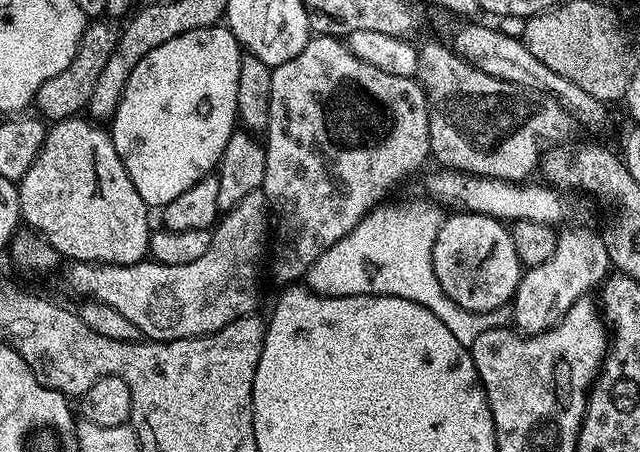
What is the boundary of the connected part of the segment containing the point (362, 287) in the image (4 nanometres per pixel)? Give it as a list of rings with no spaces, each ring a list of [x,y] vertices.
[[[417,207],[414,211],[381,211],[385,209],[374,210],[358,223],[357,228],[349,235],[345,235],[331,249],[327,249],[327,253],[323,253],[323,257],[319,257],[319,261],[315,261],[315,265],[309,270],[307,276],[307,286],[310,291],[326,297],[336,297],[339,295],[390,295],[391,297],[399,297],[406,299],[412,303],[423,305],[427,309],[431,309],[431,313],[435,313],[435,317],[439,317],[439,321],[443,321],[443,325],[447,325],[447,329],[451,329],[451,334],[455,337],[455,341],[459,341],[463,346],[472,348],[477,340],[477,319],[469,319],[469,311],[463,309],[455,301],[451,301],[451,297],[445,295],[443,285],[439,285],[439,277],[435,277],[435,265],[433,264],[433,250],[437,241],[437,235],[441,232],[443,215],[440,210],[429,207]]]

